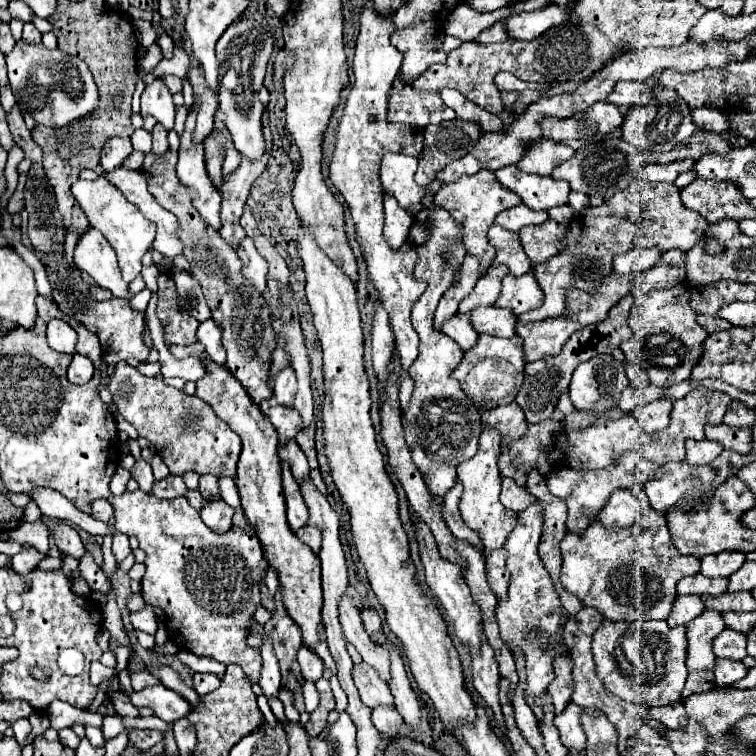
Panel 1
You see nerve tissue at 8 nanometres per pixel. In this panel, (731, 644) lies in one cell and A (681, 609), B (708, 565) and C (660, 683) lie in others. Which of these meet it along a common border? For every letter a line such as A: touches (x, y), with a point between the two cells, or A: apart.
A: apart
B: apart
C: apart

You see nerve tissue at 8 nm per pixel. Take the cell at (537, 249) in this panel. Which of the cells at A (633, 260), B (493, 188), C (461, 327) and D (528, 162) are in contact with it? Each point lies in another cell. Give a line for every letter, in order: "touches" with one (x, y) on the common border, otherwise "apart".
A: apart
B: apart
C: apart
D: apart

